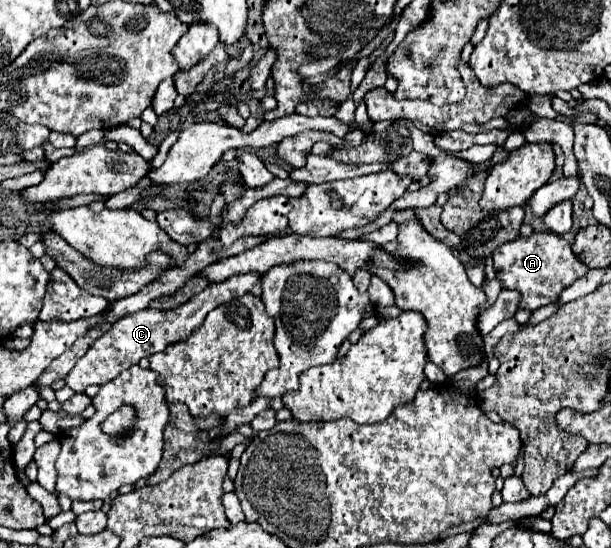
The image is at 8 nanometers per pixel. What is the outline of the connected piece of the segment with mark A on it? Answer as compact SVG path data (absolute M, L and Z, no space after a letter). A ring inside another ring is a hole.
M533 233L531 237L519 237L517 241L501 245L501 249L493 253L493 267L505 289L521 291L519 307L529 311L553 303L553 297L557 297L565 285L571 285L577 277L583 277L589 271L587 265L575 257L571 245L555 233Z

